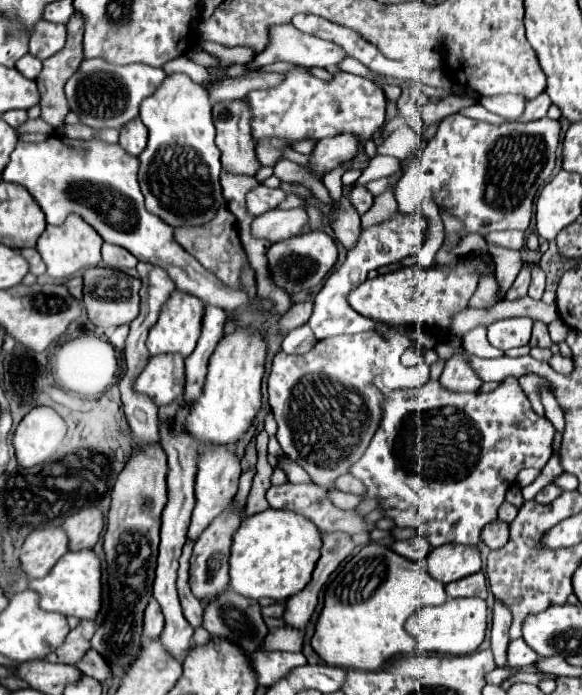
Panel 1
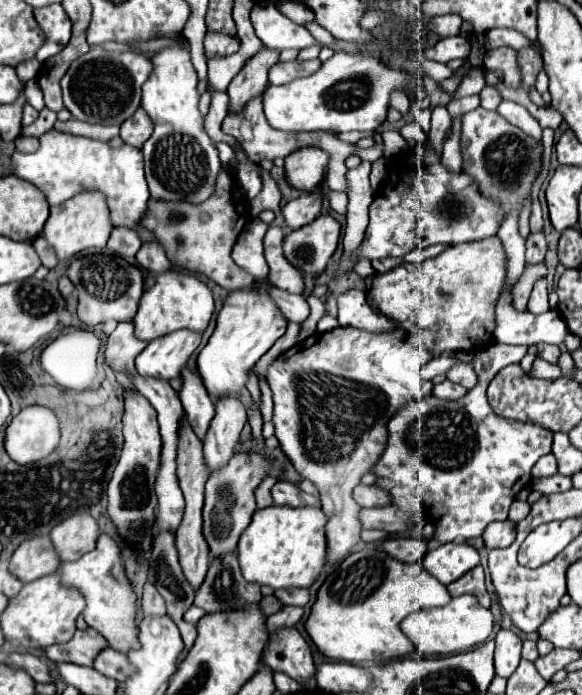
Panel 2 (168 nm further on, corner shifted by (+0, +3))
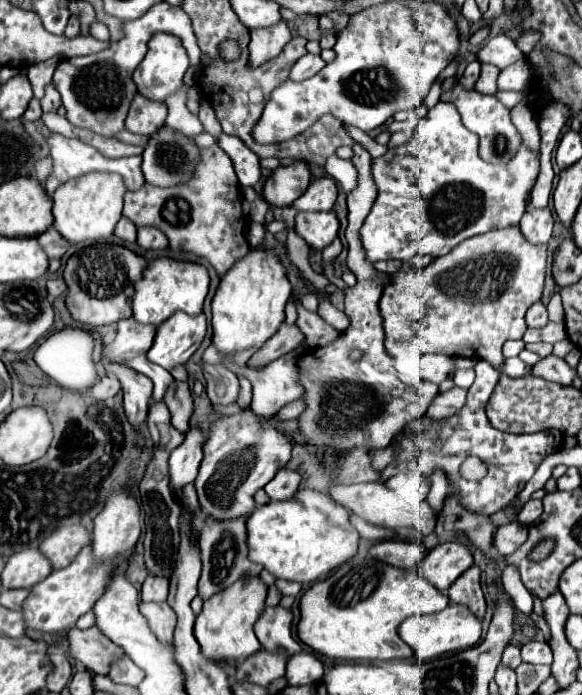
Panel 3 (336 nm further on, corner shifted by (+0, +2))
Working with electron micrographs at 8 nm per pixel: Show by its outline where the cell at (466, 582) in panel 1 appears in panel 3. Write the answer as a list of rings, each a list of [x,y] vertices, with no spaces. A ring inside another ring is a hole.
[[[477,565],[469,567],[453,587],[449,587],[449,599],[453,603],[467,605],[479,619],[485,617],[485,597],[481,591],[481,569]]]

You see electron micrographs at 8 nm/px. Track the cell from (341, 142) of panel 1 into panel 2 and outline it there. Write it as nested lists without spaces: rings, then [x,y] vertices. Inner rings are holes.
[[[301,148],[285,158],[285,178],[289,186],[311,192],[323,184],[327,172],[327,154],[319,148]]]

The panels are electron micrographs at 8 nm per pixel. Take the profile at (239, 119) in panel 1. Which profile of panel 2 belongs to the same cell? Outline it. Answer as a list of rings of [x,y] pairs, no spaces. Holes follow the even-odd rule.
[[[263,46],[261,52],[257,52],[253,58],[249,58],[245,62],[245,66],[239,70],[239,74],[231,80],[231,84],[227,88],[227,94],[231,98],[231,104],[229,104],[231,112],[241,110],[241,106],[245,106],[245,102],[249,102],[249,98],[263,94],[263,90],[267,88],[269,68],[277,60],[279,60],[279,52]]]

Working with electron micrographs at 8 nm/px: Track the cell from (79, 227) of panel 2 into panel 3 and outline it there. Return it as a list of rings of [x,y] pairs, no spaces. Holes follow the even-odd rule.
[[[89,173],[79,179],[67,181],[53,193],[53,203],[55,203],[53,205],[53,215],[55,215],[53,227],[71,245],[77,245],[87,239],[109,237],[113,235],[113,229],[117,221],[121,219],[125,191],[127,189],[121,177],[111,175],[111,173]]]

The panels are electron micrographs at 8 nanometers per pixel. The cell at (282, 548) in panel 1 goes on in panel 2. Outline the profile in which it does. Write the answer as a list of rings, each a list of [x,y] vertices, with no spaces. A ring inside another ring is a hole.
[[[269,506],[255,510],[251,524],[239,538],[237,552],[243,578],[247,582],[269,584],[271,588],[309,588],[327,564],[327,516],[321,508]]]

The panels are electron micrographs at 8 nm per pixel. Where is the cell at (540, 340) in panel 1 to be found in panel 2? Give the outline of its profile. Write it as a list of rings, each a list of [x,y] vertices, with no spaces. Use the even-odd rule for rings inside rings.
[[[539,344],[537,348],[539,348],[539,356],[541,356],[543,360],[547,360],[549,364],[557,364],[557,360],[559,360],[559,356],[561,356],[561,350],[559,350],[557,346]]]

